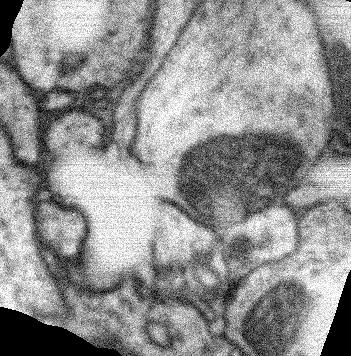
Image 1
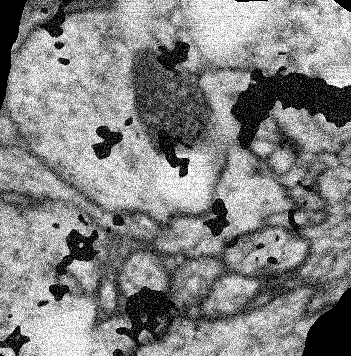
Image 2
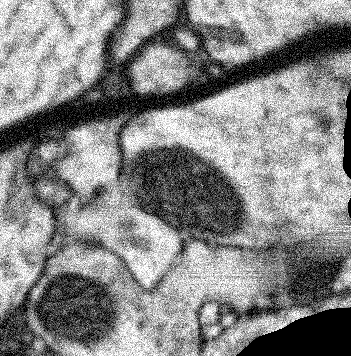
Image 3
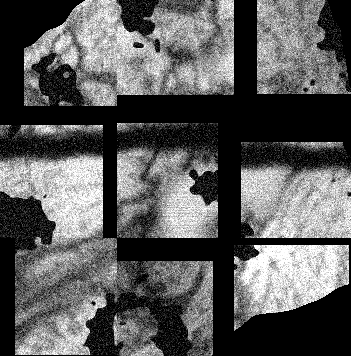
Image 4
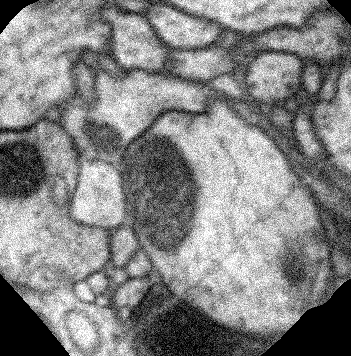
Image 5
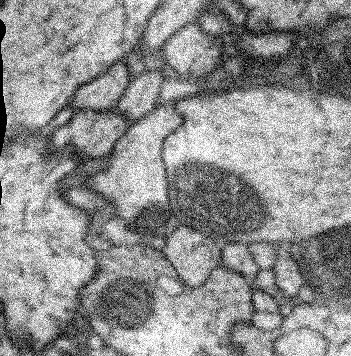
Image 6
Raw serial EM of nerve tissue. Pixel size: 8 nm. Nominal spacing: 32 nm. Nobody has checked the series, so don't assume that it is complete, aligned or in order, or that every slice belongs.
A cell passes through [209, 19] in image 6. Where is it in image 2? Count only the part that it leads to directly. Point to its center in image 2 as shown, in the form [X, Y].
[106, 299]

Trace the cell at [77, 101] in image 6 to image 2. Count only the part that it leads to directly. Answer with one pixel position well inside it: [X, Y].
[229, 294]

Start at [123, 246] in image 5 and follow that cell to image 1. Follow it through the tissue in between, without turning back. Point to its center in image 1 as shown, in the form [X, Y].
[306, 196]

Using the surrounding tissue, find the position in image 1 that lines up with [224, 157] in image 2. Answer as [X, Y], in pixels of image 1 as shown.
[202, 224]

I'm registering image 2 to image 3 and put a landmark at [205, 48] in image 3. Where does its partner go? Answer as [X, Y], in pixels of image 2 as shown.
[97, 279]

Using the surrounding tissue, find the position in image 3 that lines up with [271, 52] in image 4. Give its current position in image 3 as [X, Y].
[29, 233]

